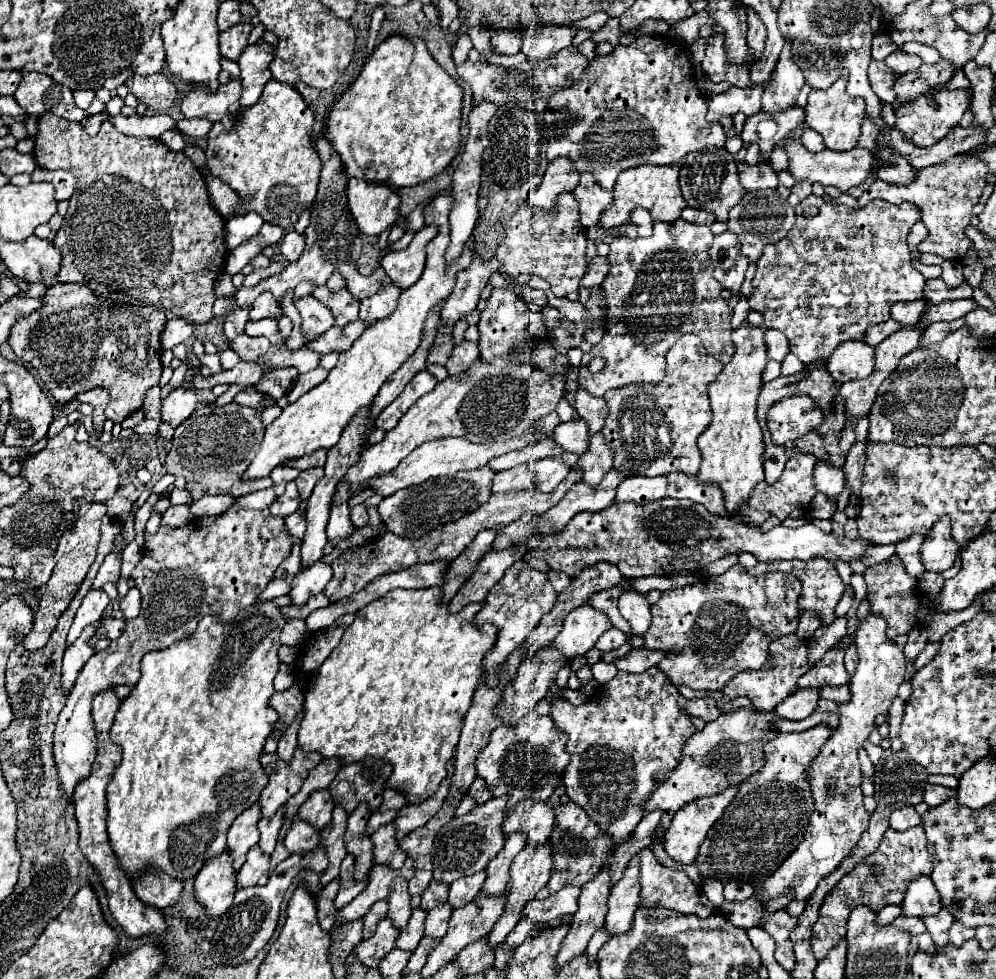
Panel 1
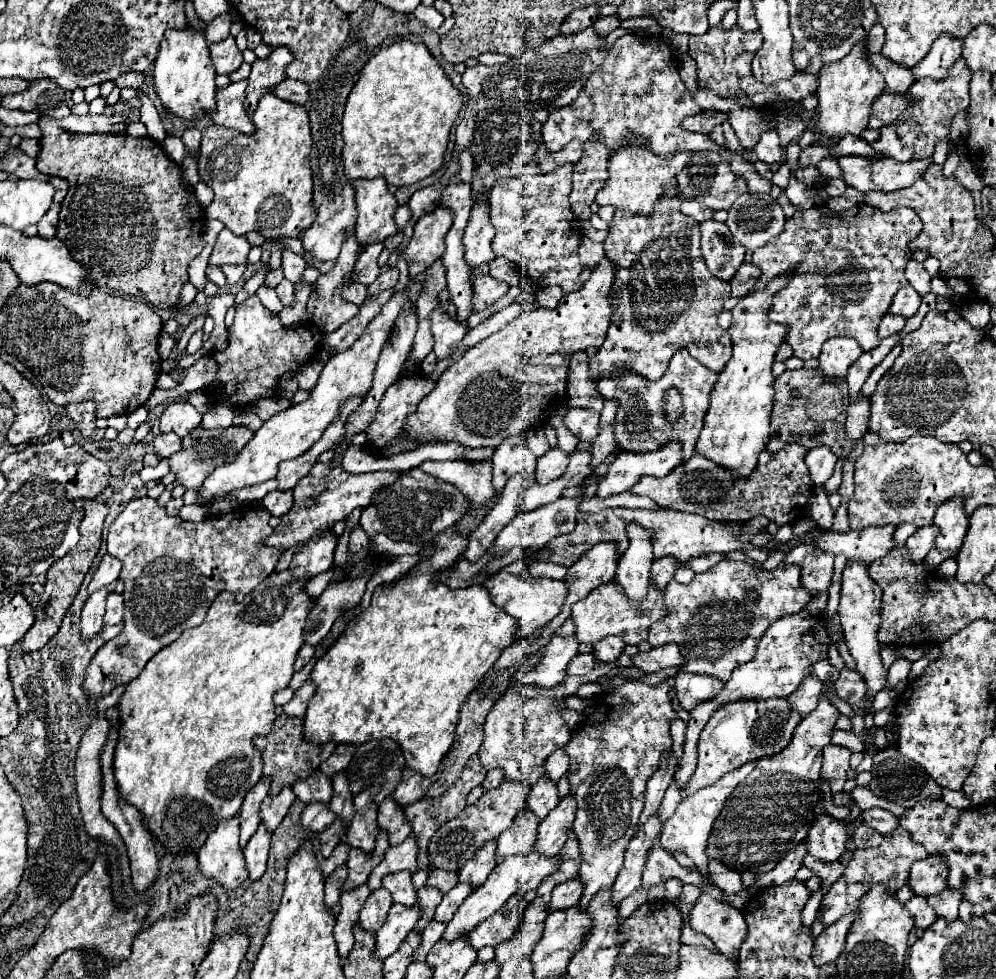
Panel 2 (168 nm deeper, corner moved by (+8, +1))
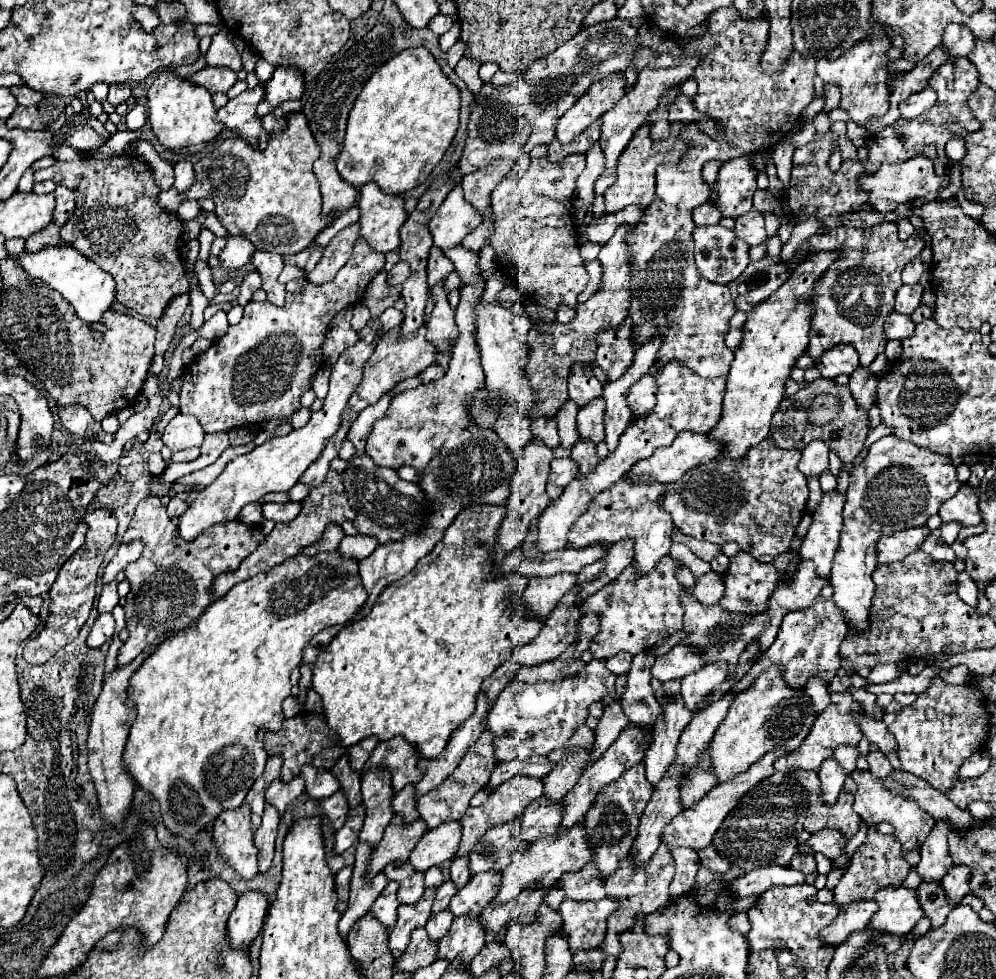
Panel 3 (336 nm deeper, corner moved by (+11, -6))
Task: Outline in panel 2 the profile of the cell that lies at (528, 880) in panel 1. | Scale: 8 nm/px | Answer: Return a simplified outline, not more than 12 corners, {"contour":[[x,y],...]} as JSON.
{"contour":[[567,796],[539,824],[531,850],[559,854],[575,818]]}

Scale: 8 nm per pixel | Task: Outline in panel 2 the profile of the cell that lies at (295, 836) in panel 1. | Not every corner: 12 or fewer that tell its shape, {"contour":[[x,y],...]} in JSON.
{"contour":[[307,804],[301,828],[323,832],[335,818],[327,804]]}

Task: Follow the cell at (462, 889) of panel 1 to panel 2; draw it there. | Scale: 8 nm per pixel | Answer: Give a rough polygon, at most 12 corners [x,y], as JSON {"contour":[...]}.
{"contour":[[495,840],[459,870],[459,882],[475,890],[495,868]]}

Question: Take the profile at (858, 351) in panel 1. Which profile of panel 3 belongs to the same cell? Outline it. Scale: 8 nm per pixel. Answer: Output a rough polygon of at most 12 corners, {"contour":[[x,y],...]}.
{"contour":[[848,345],[832,347],[816,359],[824,379],[850,375],[858,355]]}

